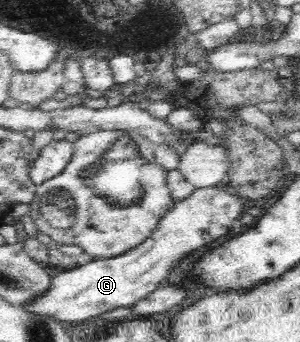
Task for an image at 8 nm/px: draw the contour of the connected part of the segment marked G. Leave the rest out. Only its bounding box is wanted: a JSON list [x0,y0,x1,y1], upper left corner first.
[21,183,247,325]

